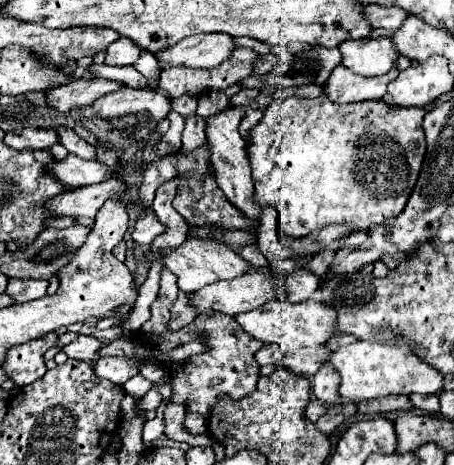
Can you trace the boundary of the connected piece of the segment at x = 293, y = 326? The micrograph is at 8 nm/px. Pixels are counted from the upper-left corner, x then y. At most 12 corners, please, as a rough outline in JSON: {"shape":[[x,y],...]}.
{"shape":[[319,298],[271,300],[237,322],[277,344],[295,374],[329,360],[339,334]]}

